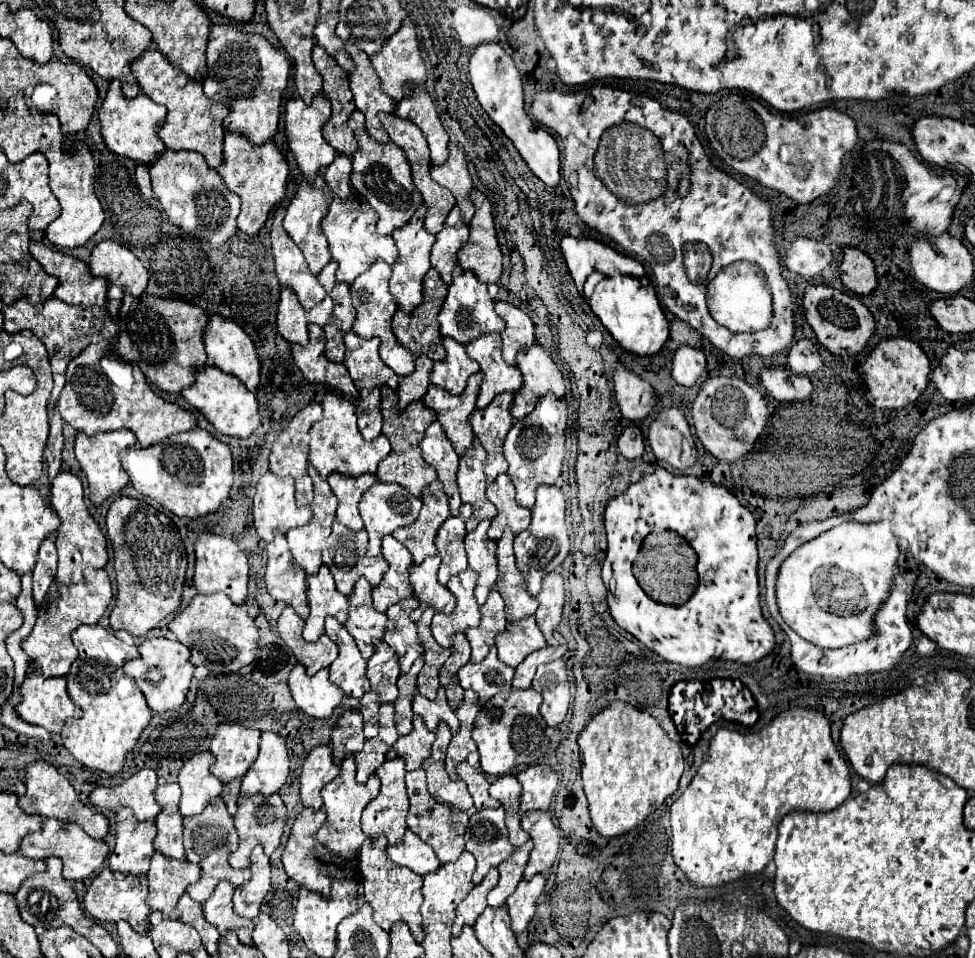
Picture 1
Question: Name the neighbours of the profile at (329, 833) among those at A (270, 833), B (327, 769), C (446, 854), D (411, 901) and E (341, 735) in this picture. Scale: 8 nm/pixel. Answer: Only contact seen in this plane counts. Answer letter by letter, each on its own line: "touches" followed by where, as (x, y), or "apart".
A: apart
B: touches (326, 784)
C: apart
D: touches (361, 847)
E: touches (346, 756)

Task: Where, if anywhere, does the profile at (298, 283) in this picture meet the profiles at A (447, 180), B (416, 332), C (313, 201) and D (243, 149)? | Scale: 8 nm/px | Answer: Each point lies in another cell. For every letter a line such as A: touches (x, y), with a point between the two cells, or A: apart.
A: apart
B: apart
C: touches (296, 245)
D: touches (272, 212)

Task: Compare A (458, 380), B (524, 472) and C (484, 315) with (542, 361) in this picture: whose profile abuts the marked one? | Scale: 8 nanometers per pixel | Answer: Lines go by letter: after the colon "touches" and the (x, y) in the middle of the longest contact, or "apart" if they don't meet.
A: apart
B: touches (537, 402)
C: apart

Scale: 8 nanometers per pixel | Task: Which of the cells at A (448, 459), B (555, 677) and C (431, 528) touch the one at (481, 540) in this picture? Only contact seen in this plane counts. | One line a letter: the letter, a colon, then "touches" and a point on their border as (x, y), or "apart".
A: apart
B: apart
C: apart

